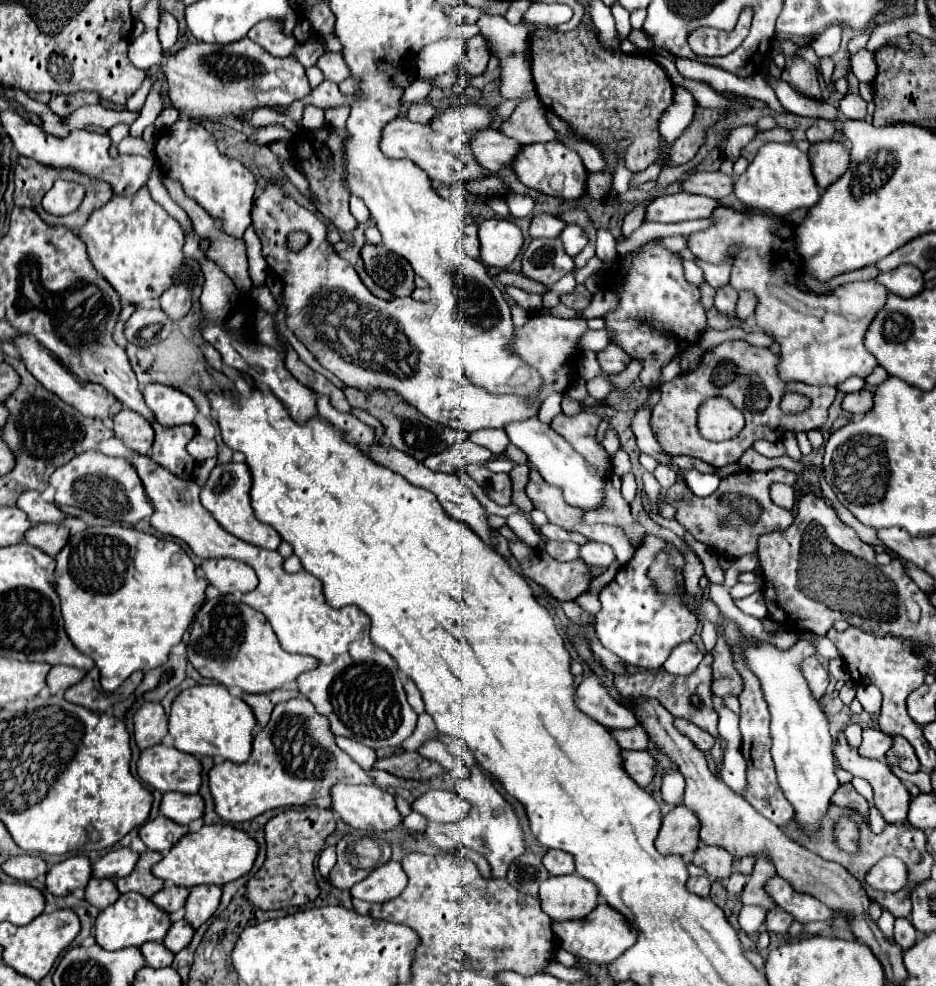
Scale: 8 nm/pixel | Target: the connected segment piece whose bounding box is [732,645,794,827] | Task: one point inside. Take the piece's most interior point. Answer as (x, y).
(764, 794)

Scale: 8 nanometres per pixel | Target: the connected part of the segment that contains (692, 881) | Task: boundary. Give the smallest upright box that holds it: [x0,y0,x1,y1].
[686,877,710,897]

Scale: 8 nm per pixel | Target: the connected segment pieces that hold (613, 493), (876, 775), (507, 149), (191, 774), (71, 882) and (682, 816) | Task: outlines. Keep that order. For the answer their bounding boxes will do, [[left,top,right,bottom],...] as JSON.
[[584,473,646,547],[834,733,910,823],[472,129,522,173],[138,743,202,793],[46,855,90,897],[656,805,700,857]]

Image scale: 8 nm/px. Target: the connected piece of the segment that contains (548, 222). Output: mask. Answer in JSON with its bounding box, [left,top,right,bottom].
[530,213,566,239]

